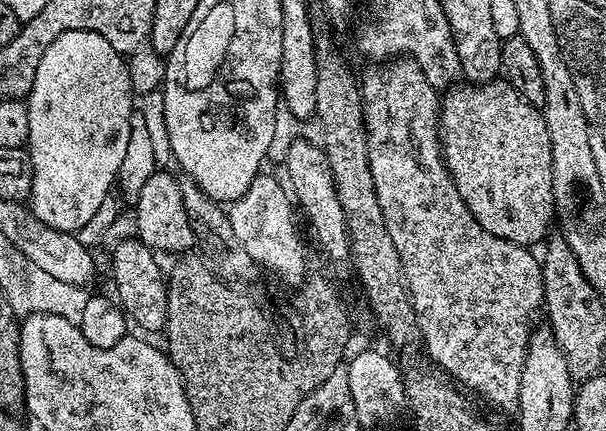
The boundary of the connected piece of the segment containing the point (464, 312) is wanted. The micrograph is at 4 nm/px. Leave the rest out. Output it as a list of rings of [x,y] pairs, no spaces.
[[[403,55],[397,59],[391,59],[375,64],[370,67],[370,70],[366,74],[361,74],[360,88],[362,90],[362,114],[364,115],[364,123],[366,124],[366,146],[368,147],[368,163],[370,164],[370,170],[372,171],[372,183],[374,184],[374,190],[376,191],[376,199],[380,199],[380,211],[384,211],[384,223],[388,227],[388,235],[392,235],[392,243],[396,247],[396,255],[400,255],[400,263],[402,264],[402,270],[406,276],[406,288],[410,290],[410,301],[414,305],[416,311],[416,319],[418,320],[418,326],[422,332],[422,343],[425,352],[428,354],[429,360],[433,362],[435,366],[444,370],[459,386],[471,389],[474,393],[479,393],[484,400],[490,405],[495,405],[498,409],[510,409],[513,410],[518,403],[518,396],[520,395],[520,375],[524,375],[524,363],[526,362],[526,352],[530,346],[530,335],[532,332],[532,326],[535,324],[534,312],[541,310],[544,305],[544,294],[542,291],[542,261],[539,258],[534,258],[529,248],[524,245],[517,245],[516,243],[508,243],[508,239],[500,239],[496,235],[492,235],[492,231],[484,231],[484,227],[480,227],[480,223],[472,215],[472,211],[468,211],[468,207],[464,203],[464,199],[460,199],[460,191],[456,191],[456,183],[450,178],[450,172],[446,170],[446,166],[442,159],[442,142],[438,136],[438,114],[440,112],[440,97],[436,92],[433,85],[428,83],[428,79],[424,75],[424,71],[415,61],[410,60],[409,57]]]

